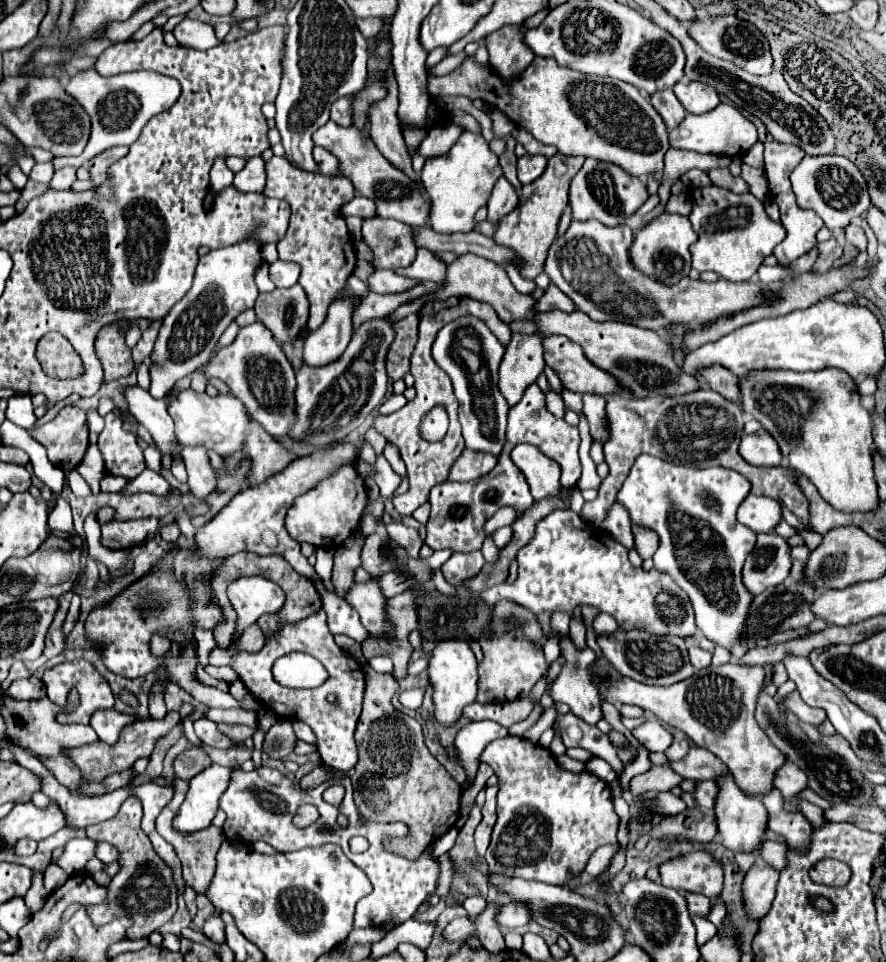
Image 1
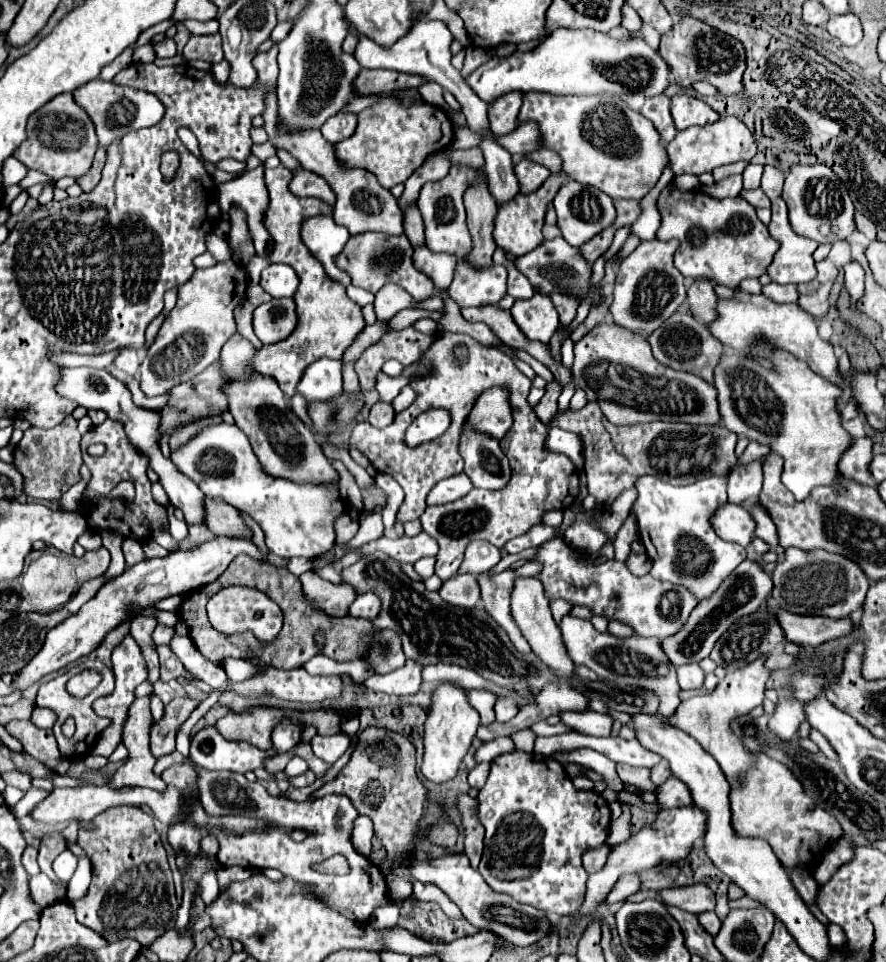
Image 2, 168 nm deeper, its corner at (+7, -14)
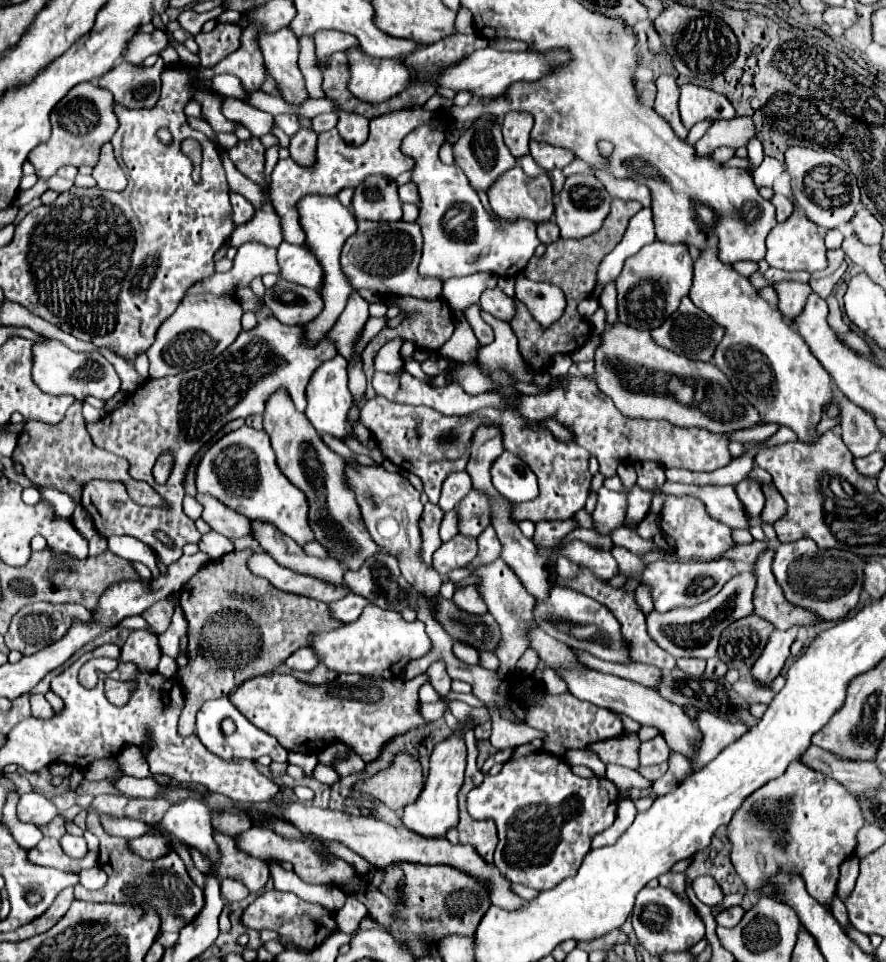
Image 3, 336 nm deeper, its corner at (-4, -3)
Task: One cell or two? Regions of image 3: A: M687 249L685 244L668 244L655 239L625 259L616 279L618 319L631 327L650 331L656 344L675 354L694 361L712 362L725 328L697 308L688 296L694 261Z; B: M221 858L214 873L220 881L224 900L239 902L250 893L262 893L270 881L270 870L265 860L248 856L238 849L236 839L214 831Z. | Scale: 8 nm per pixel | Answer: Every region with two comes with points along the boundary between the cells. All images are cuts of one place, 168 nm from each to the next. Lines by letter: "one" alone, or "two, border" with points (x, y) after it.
A: two, border (687, 296), (680, 301), (677, 307), (657, 327), (650, 331)
B: two, border (220, 881), (224, 877), (235, 877), (250, 892)

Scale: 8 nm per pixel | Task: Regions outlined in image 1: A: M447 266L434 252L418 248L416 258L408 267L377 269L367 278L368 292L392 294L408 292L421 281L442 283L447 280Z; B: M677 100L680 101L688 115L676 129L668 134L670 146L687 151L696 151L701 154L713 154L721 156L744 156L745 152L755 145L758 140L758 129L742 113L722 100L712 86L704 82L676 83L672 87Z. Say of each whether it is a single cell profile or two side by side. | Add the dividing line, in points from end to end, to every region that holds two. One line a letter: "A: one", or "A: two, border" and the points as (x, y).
A: two, border (391, 270), (405, 276), (419, 281)
B: two, border (721, 99), (714, 108), (706, 112), (688, 113)

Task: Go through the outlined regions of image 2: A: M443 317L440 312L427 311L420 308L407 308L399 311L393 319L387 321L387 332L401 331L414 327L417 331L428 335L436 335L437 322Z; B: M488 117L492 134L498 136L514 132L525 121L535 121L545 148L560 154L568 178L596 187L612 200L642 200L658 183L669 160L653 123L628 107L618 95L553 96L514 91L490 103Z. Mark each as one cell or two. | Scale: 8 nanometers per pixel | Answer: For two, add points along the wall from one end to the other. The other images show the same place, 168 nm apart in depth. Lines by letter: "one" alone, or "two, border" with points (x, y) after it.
A: two, border (436, 322), (429, 316), (423, 316), (412, 325)
B: two, border (523, 94), (518, 112), (518, 119), (521, 122)

